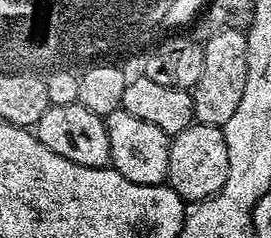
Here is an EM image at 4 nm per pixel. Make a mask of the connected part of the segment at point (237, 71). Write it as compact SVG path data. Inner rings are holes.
M225 30L216 32L204 43L204 72L200 72L200 80L193 88L194 122L203 122L209 126L226 126L229 118L236 113L236 107L244 96L244 80L248 80L248 44L246 34L241 30Z

